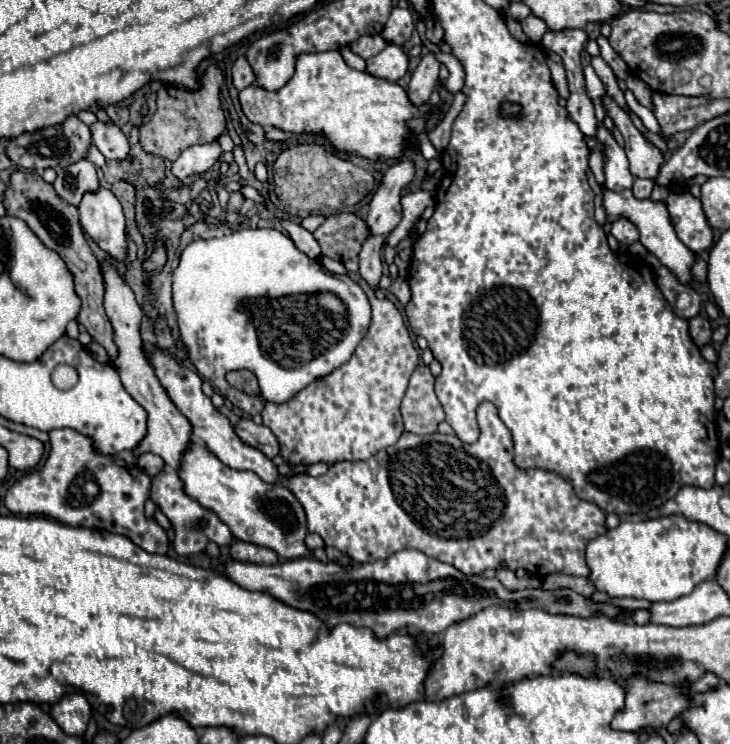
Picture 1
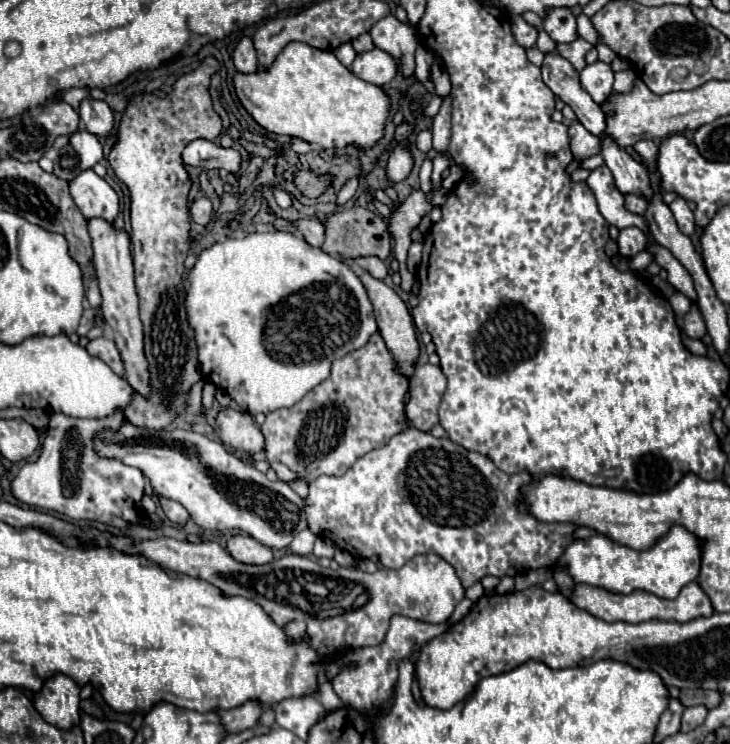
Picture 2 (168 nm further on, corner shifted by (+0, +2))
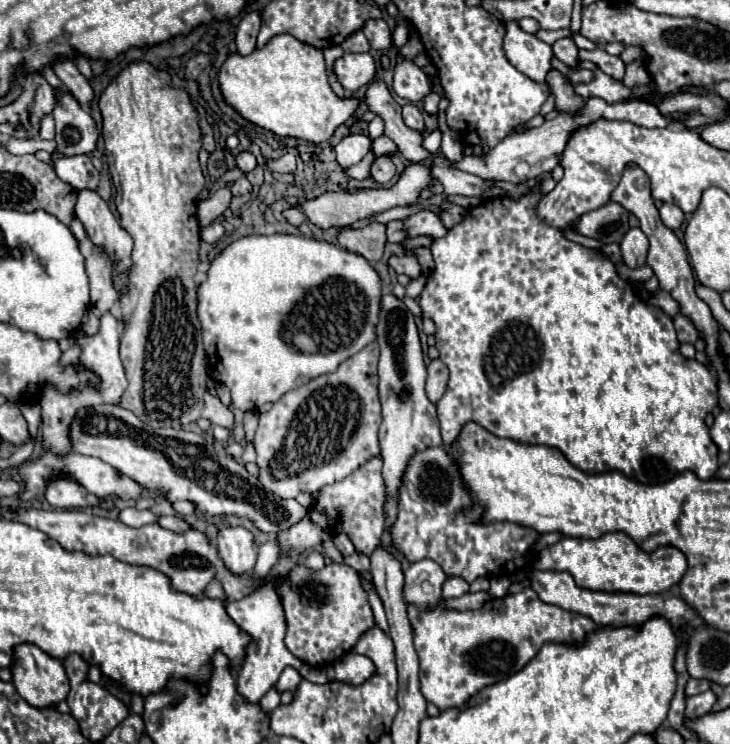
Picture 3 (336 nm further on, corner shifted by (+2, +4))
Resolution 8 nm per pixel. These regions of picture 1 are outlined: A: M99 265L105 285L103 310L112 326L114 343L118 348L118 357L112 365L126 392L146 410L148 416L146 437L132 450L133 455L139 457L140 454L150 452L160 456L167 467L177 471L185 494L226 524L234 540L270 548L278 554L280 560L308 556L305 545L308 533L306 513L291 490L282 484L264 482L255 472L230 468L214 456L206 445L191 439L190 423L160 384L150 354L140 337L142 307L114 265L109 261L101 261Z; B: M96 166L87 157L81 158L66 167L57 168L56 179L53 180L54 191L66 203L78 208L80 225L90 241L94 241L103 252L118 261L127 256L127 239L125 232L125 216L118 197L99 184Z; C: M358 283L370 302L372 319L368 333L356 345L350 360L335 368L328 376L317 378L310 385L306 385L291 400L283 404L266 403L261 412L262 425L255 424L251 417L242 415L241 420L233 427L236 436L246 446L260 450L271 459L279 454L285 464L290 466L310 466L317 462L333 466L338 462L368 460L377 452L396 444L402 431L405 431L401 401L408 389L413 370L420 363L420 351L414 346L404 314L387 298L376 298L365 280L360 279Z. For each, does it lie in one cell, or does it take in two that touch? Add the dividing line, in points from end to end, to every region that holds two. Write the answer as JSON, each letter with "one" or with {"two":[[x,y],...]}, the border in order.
{"A":{"two":[[191,439],[180,456],[177,470]]},"B":{"two":[[100,186],[95,190],[88,190],[79,200],[78,206]]},"C":{"two":[[263,422],[277,439],[279,453]]}}

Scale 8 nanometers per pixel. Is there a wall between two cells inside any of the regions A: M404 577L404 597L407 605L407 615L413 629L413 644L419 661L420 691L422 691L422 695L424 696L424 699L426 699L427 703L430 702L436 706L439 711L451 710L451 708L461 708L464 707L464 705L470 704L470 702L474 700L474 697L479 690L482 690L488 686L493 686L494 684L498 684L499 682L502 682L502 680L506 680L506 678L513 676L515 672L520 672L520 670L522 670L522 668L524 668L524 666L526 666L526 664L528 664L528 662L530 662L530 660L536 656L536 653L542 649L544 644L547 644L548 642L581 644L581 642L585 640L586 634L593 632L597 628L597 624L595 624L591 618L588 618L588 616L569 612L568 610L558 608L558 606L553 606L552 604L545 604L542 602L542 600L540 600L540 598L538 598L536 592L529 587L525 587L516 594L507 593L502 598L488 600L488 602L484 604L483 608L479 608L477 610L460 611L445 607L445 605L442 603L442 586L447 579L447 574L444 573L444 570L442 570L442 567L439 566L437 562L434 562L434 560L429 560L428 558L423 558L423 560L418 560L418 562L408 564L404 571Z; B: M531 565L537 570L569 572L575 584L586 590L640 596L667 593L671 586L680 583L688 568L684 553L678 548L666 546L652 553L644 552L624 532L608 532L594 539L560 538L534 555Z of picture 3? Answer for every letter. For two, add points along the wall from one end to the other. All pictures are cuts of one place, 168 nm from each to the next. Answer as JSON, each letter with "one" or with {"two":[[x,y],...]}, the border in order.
{"A":{"two":[[441,603],[438,602],[424,608],[413,603],[407,605]]},"B":"one"}

